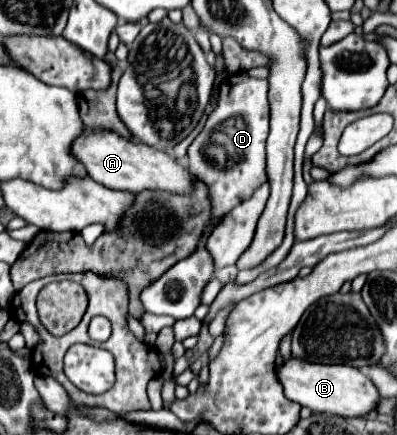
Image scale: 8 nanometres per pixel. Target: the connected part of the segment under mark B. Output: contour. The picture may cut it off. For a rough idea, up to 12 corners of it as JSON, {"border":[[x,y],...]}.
{"border":[[291,357],[285,395],[315,413],[363,417],[377,387],[349,365]]}

